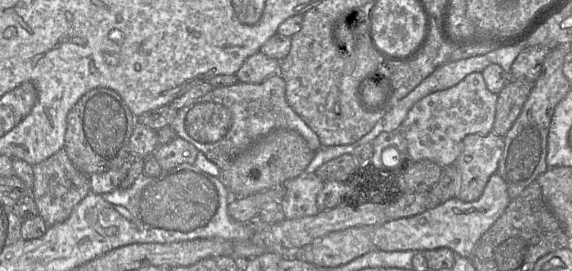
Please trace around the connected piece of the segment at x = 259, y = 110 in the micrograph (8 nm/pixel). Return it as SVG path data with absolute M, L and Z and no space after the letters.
M279 73L257 84L237 82L212 89L178 109L170 127L221 170L226 169L241 152L276 129L296 131L314 152L322 147L315 132L287 102L286 85Z

